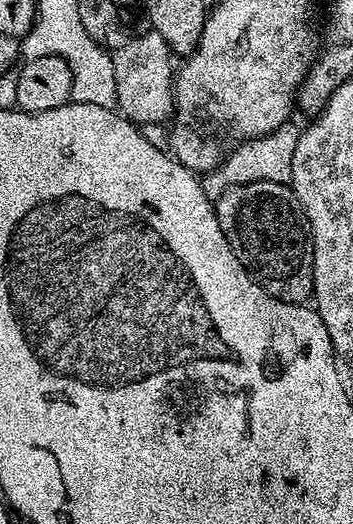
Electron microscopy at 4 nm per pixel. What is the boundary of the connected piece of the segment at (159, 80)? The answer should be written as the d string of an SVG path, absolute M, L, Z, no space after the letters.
M153 29L147 34L139 34L131 38L119 51L114 51L113 69L116 73L116 107L130 122L140 127L154 122L163 124L172 117L175 108L175 80L171 58L173 51L167 42Z

